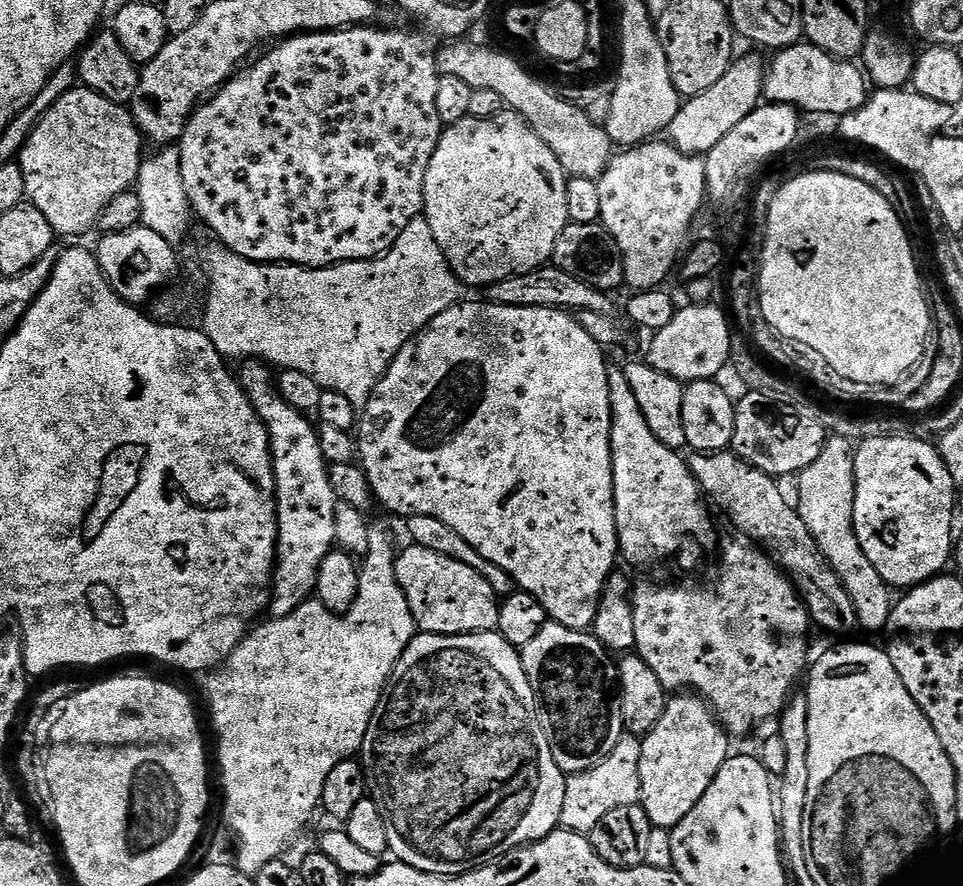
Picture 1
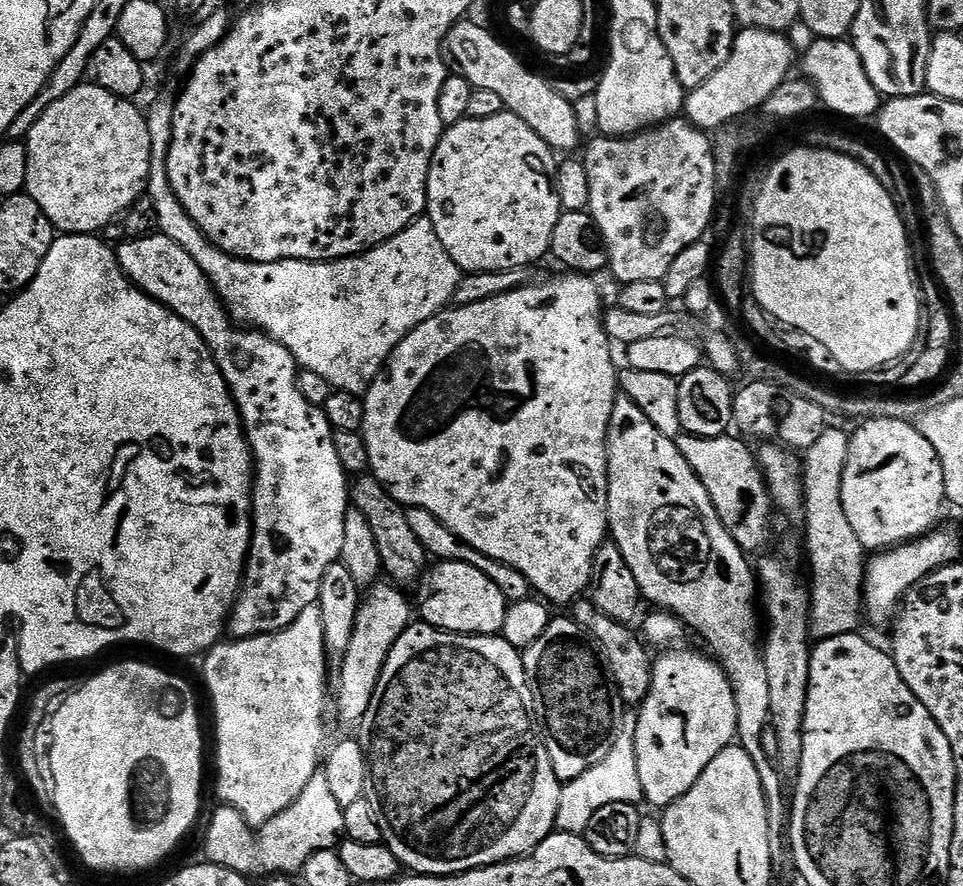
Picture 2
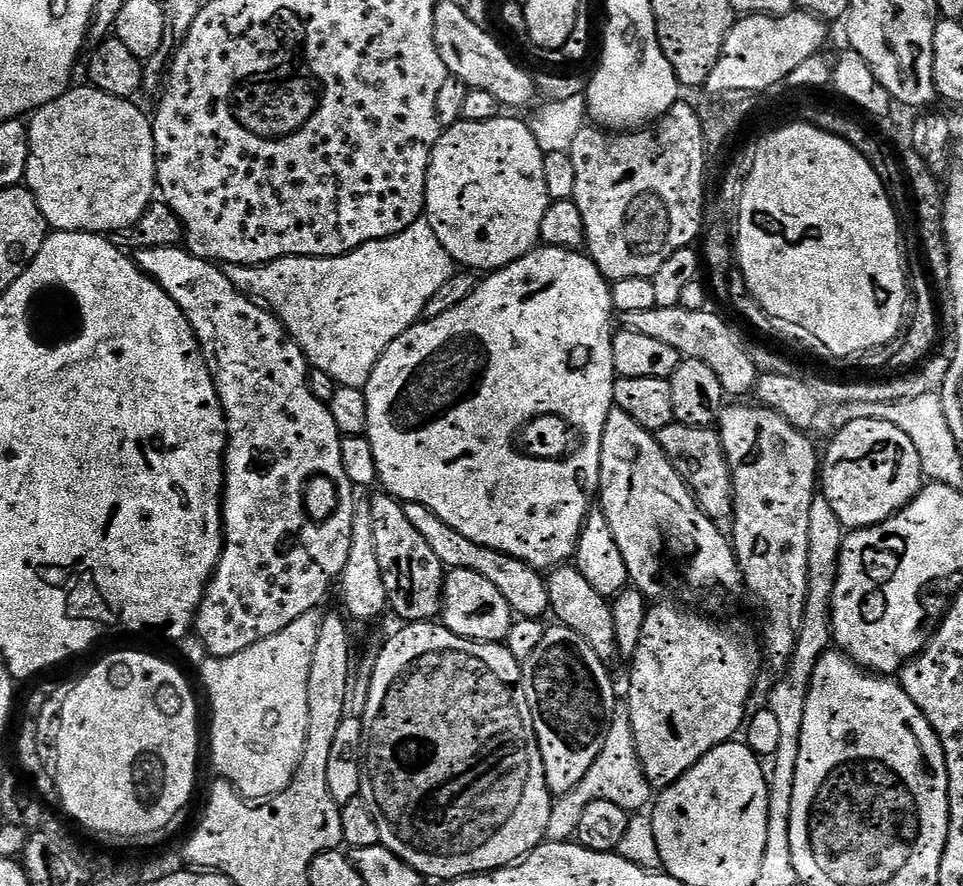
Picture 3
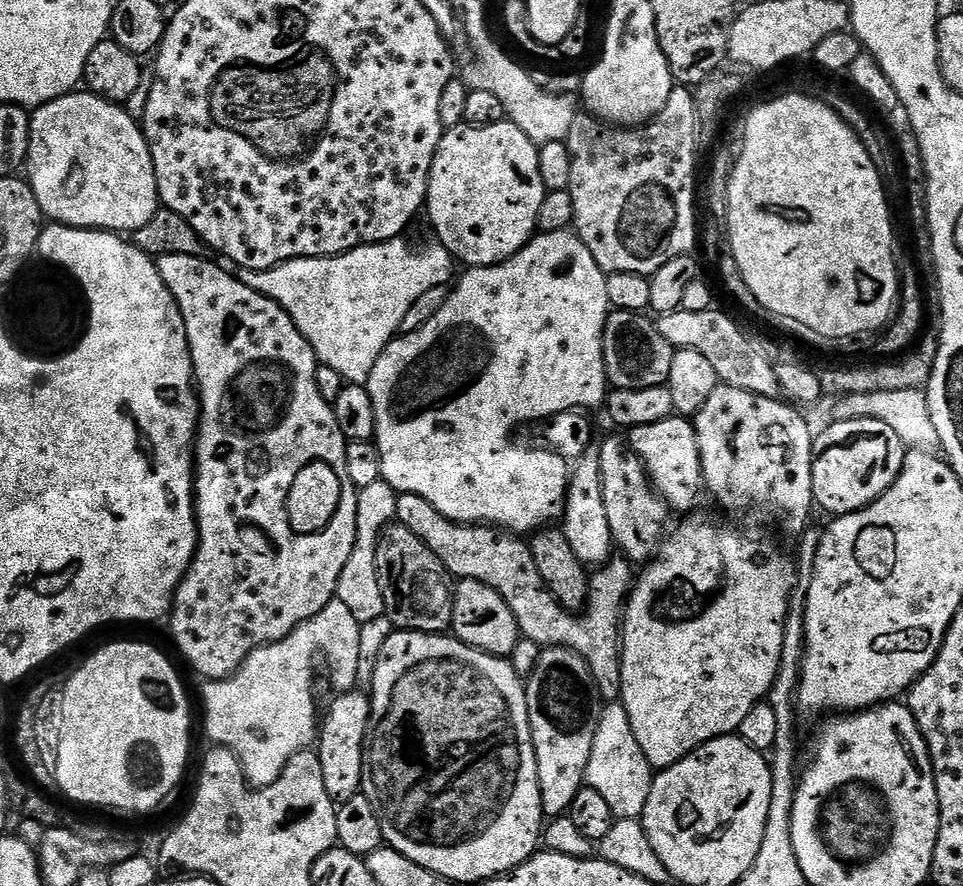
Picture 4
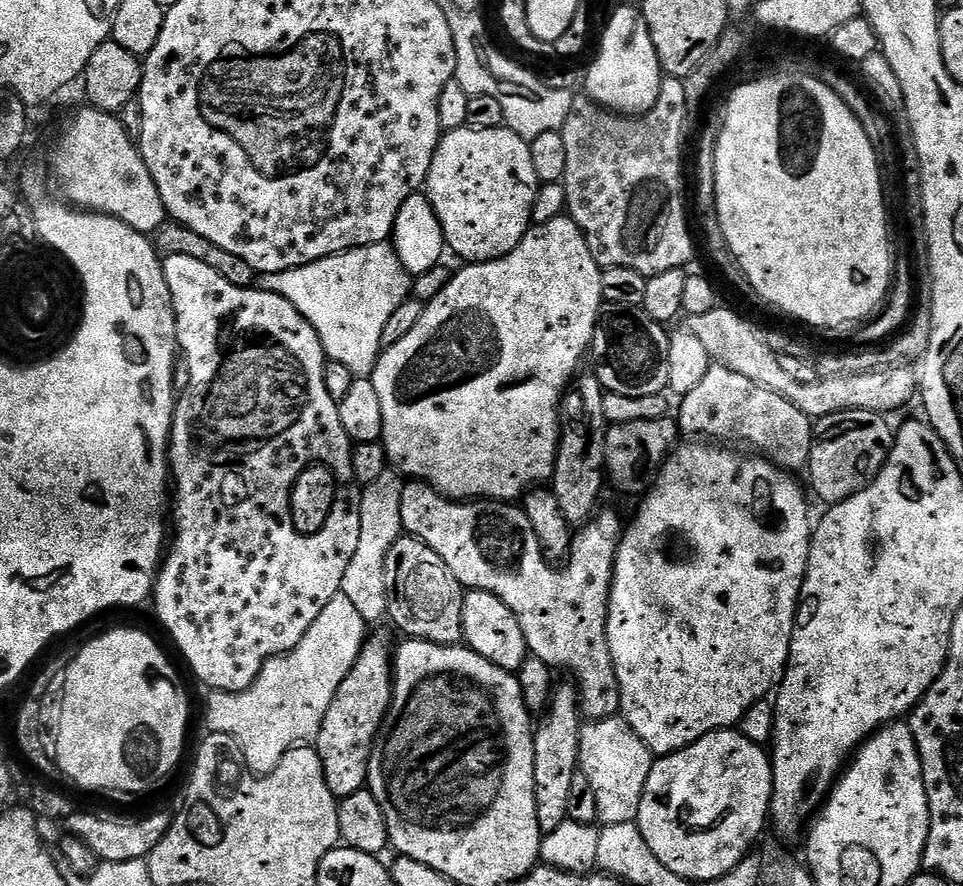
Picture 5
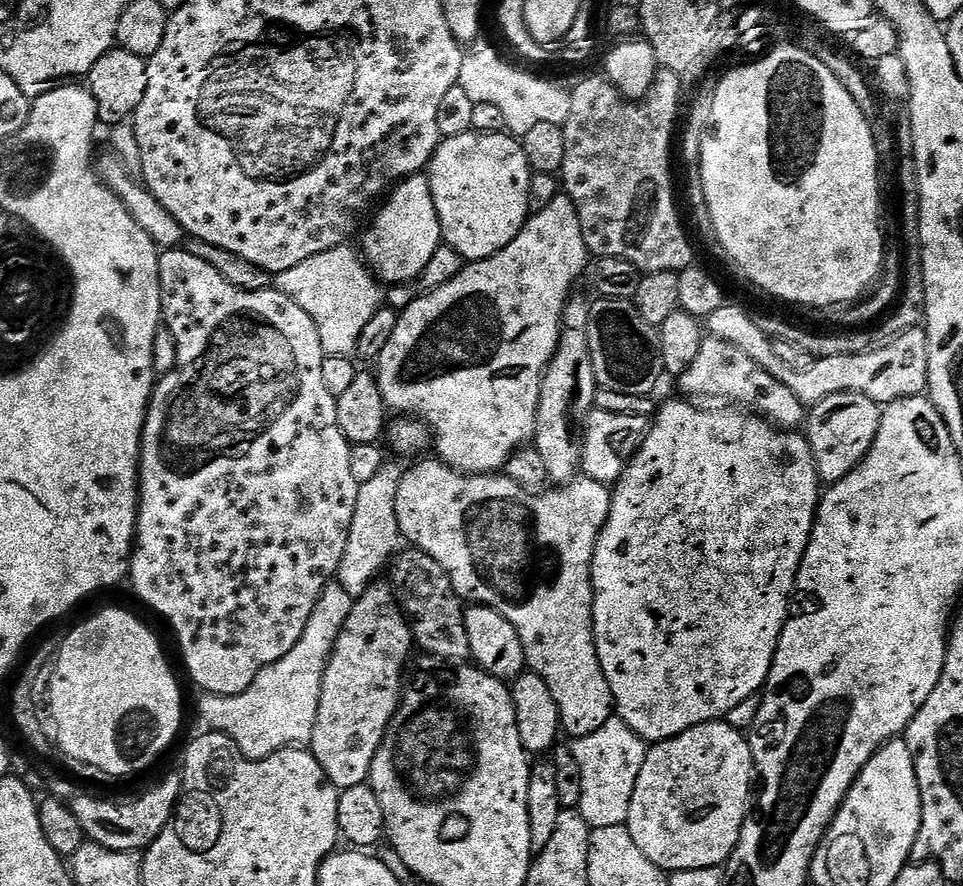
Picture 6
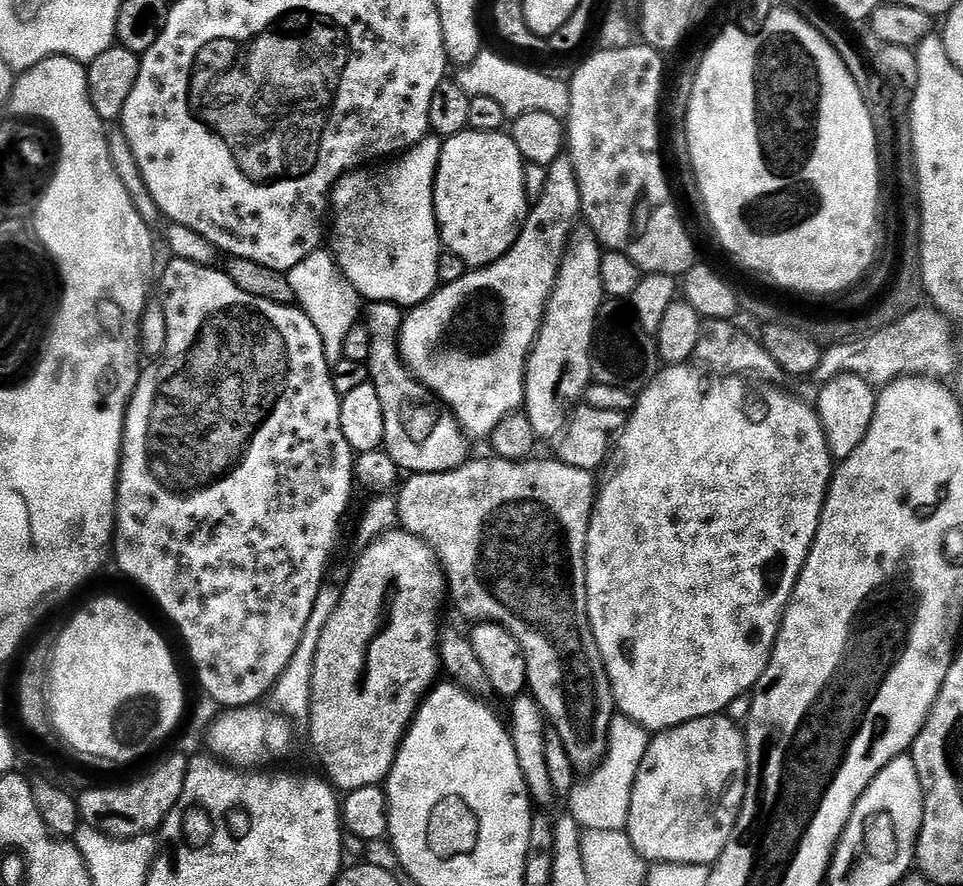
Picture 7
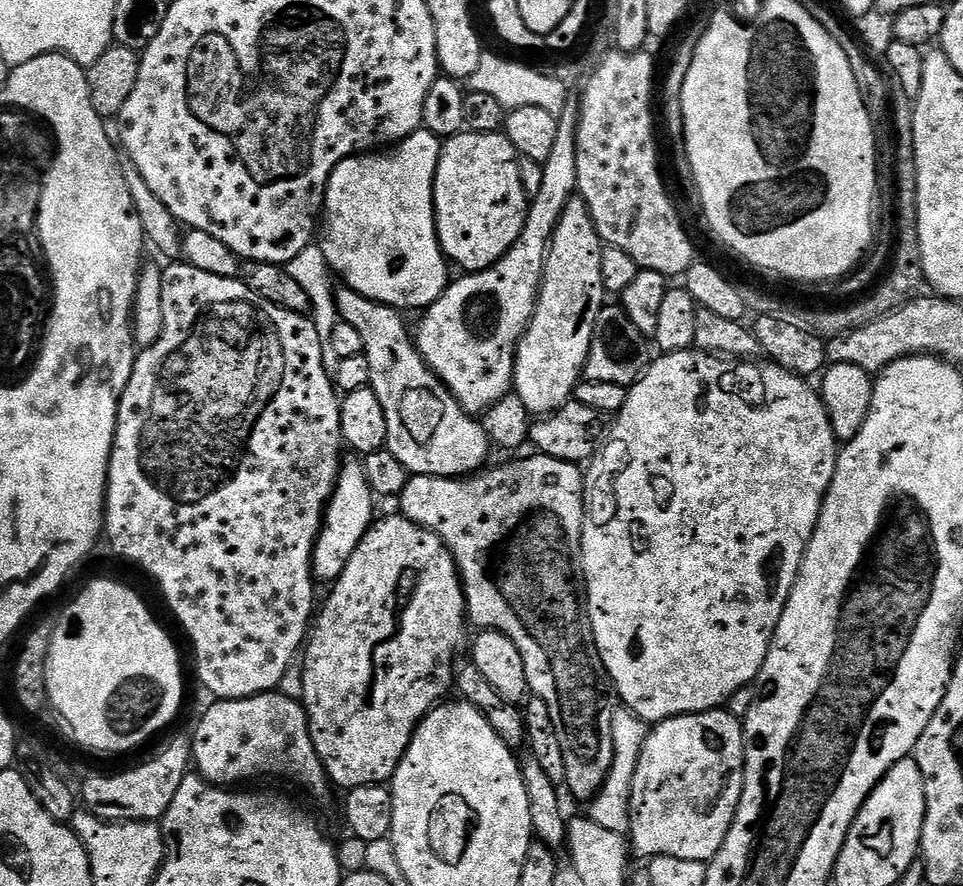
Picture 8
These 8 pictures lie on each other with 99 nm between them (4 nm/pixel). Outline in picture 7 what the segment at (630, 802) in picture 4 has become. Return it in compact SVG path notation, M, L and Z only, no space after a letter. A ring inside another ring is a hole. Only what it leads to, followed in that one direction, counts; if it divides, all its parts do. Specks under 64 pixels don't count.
M615 715L610 722L608 745L604 757L585 778L577 779L572 793L566 797L567 811L575 818L584 832L590 830L625 831L630 818L630 798L634 794L634 782L638 778L638 766L646 758L650 733L629 716Z

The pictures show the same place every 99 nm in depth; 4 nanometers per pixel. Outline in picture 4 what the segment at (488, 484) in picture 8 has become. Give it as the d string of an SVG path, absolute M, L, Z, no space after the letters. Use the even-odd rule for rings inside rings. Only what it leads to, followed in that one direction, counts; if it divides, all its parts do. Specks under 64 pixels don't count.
M418 494L398 495L396 520L406 525L446 566L453 577L477 580L490 586L510 606L523 639L533 640L544 648L572 648L590 666L601 697L608 702L619 701L622 690L622 621L628 595L634 583L633 565L623 555L613 555L607 564L595 569L590 576L588 603L579 614L567 612L544 587L534 566L532 549L519 535L486 524L458 524L446 518Z

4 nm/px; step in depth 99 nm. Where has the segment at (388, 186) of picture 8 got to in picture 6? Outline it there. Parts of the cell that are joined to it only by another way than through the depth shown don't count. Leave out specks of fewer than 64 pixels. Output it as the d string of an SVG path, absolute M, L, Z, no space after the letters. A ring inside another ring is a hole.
M427 175L409 176L407 180L400 181L379 208L375 213L376 221L369 226L368 233L367 228L363 233L362 255L368 267L385 285L411 285L423 277L430 258L434 258L434 254L442 246L440 219Z

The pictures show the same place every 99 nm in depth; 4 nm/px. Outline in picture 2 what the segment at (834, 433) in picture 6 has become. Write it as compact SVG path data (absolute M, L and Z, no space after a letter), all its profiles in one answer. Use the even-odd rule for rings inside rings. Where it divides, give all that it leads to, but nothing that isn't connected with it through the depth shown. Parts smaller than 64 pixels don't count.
M866 420L857 428L860 429L856 433L853 431L848 441L848 453L842 470L842 490L840 493L842 494L842 510L846 510L846 518L850 518L850 526L854 526L854 534L858 534L858 542L862 542L862 546L866 550L887 550L896 547L897 544L907 544L910 540L918 540L920 537L928 535L937 527L938 521L936 519L940 516L940 507L945 507L946 504L943 472L934 448L918 428L907 420Z

